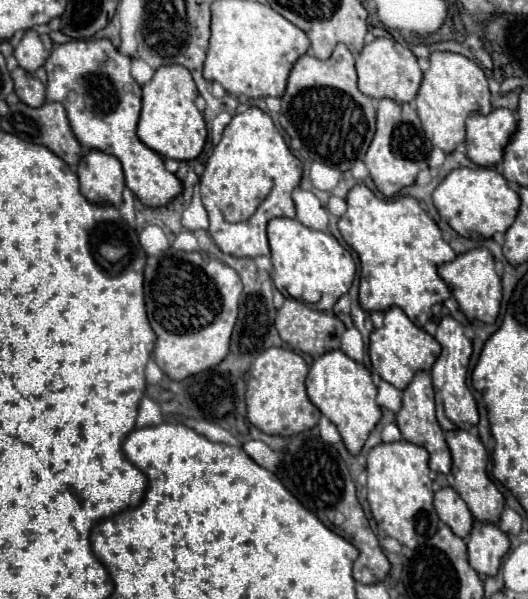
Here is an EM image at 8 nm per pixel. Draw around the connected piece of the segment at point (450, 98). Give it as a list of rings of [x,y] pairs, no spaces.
[[[432,52],[430,68],[424,72],[420,90],[416,94],[416,106],[428,140],[448,154],[456,148],[456,144],[464,142],[464,120],[470,114],[488,114],[492,110],[486,74],[476,62],[462,54]]]

